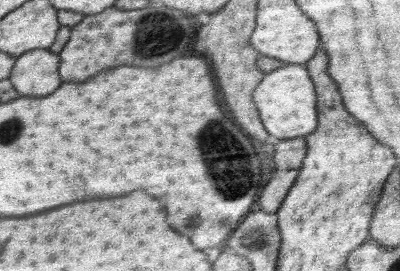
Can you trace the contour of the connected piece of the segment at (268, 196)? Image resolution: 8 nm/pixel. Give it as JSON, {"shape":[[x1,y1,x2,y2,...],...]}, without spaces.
{"shape":[[291,169,280,171,272,179,270,179,259,198,254,204,254,208,267,213,276,213,283,203,283,199,287,196,289,189,293,186,295,179,298,177,299,169]]}

